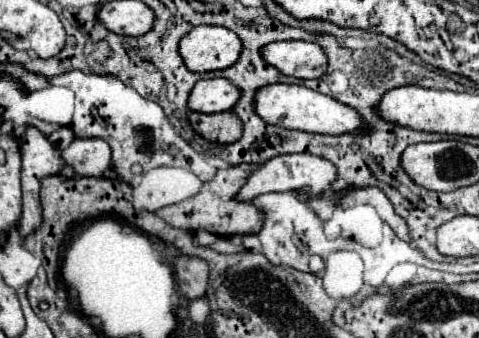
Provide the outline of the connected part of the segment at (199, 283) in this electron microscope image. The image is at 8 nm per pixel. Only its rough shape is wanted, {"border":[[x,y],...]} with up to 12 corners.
{"border":[[180,256],[174,264],[180,292],[194,300],[206,294],[208,264]]}

